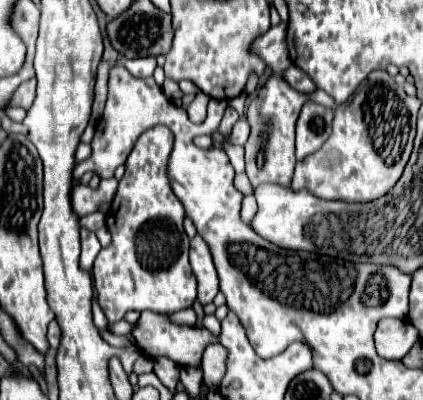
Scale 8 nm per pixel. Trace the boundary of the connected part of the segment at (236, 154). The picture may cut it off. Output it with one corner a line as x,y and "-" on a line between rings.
224,144
224,152
228,154
228,158
230,158
236,174
242,174
242,172
244,172
244,148

